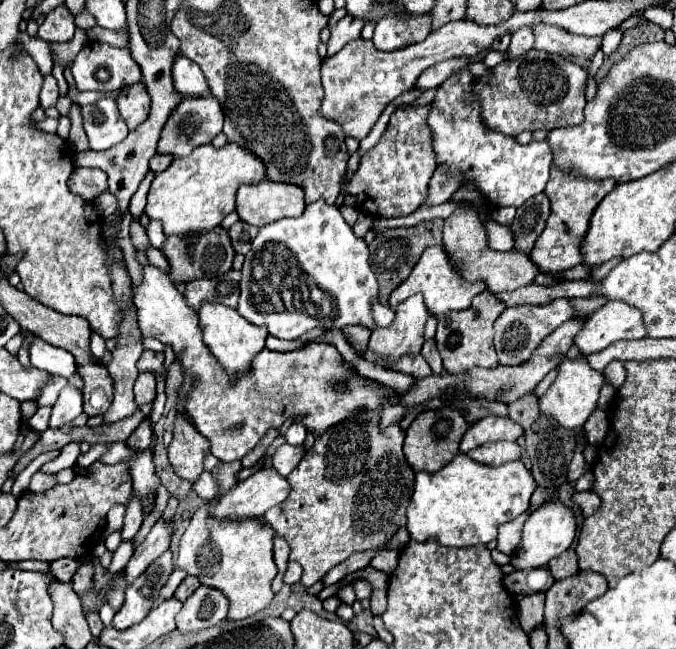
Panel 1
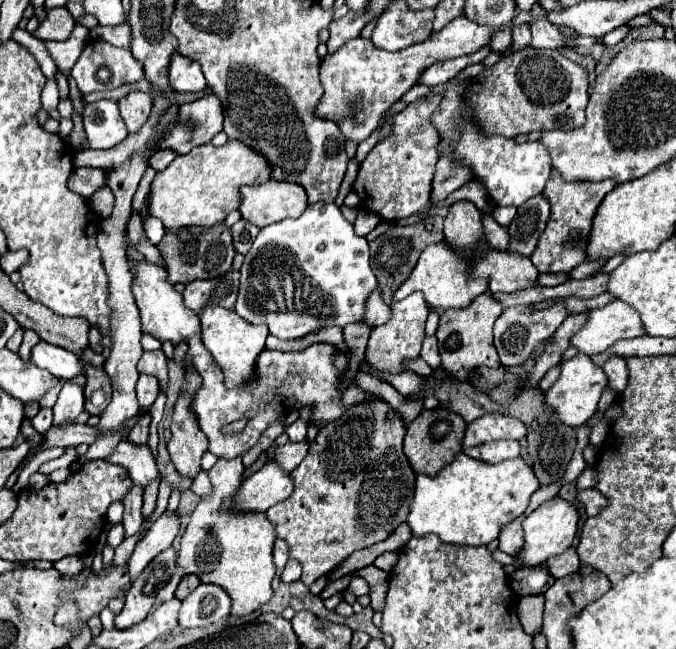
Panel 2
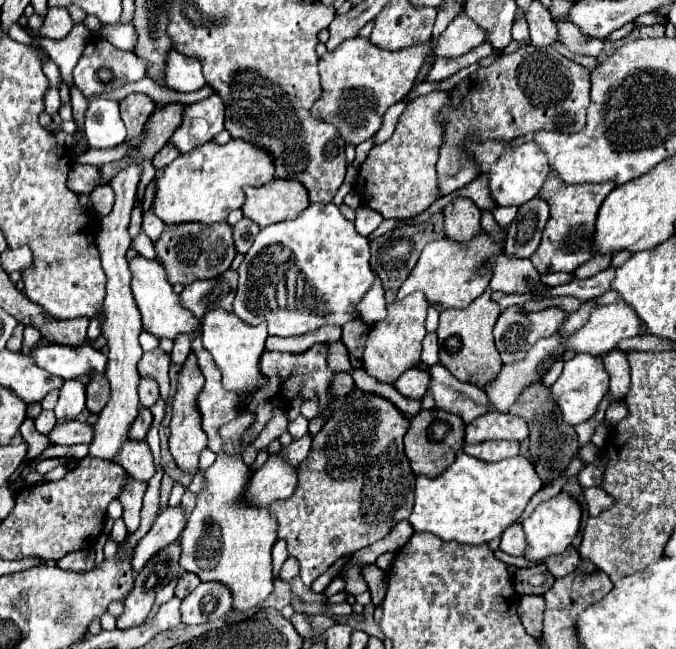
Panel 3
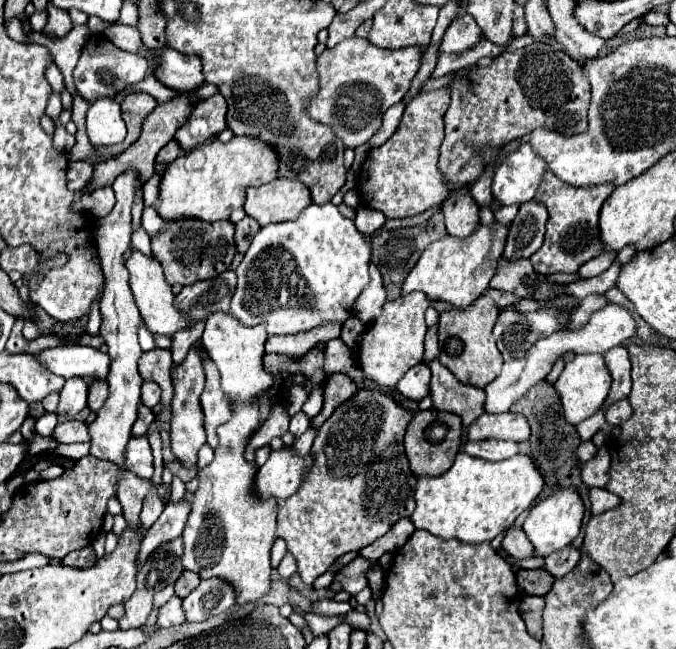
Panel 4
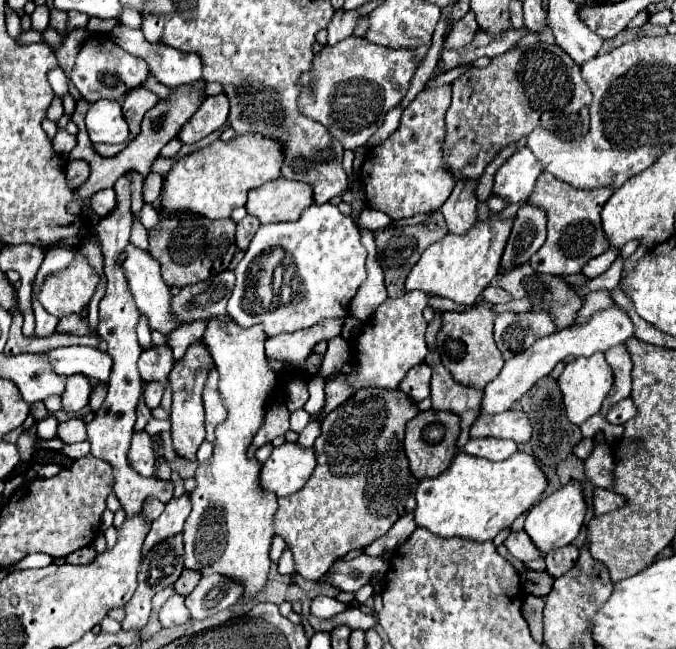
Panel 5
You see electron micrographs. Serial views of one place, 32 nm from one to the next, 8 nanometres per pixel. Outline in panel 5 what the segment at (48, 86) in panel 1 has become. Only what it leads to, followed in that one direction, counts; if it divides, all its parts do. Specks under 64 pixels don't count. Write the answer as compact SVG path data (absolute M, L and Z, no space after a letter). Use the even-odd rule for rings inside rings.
M54 98L54 100L52 100L52 104L50 104L50 108L48 108L46 118L48 118L48 120L52 120L52 122L58 122L62 116L64 116L62 100L60 100L60 98Z

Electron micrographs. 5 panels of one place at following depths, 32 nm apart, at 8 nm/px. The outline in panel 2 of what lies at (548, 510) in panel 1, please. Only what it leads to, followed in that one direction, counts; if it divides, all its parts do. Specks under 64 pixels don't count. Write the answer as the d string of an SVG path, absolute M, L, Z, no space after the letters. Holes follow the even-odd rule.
M556 496L544 504L540 504L530 516L524 518L524 548L520 552L520 560L524 566L540 566L548 558L562 554L574 540L578 532L578 508L568 500Z

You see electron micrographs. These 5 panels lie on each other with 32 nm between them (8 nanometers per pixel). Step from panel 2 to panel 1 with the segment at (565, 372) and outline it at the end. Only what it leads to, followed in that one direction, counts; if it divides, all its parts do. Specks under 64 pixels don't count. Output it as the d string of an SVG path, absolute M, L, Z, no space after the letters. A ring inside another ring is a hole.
M584 354L576 356L574 360L562 360L562 364L558 366L558 378L556 378L556 382L548 388L548 392L540 400L540 410L546 416L556 418L560 426L578 430L578 428L584 426L584 422L596 410L602 386L604 386L604 374L598 372L598 370L594 370L588 364L588 360L586 360Z

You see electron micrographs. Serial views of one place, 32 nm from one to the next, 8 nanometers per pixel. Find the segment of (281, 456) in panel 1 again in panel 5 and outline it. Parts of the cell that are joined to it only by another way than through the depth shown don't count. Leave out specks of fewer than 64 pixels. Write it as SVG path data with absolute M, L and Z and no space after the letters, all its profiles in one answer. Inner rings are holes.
M320 410L320 412L312 414L312 416L310 416L308 426L300 432L298 442L300 442L302 446L312 446L312 444L314 444L314 440L318 438L318 434L320 434L320 416L322 416L322 412L324 412L324 410Z

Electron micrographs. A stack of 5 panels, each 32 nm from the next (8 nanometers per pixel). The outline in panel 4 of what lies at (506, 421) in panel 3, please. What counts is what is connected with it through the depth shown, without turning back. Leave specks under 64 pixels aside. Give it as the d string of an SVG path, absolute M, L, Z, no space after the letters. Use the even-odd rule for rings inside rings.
M514 412L482 414L468 428L468 440L484 440L484 438L524 442L530 438L530 424L524 418L524 414Z

